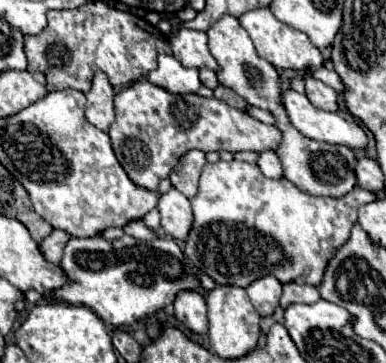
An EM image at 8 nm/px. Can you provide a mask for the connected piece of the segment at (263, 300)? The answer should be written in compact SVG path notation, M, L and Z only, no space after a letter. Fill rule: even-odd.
M264 276L256 282L252 282L246 288L246 294L248 294L250 302L254 304L258 316L272 316L278 306L280 294L282 294L282 284L272 276Z

